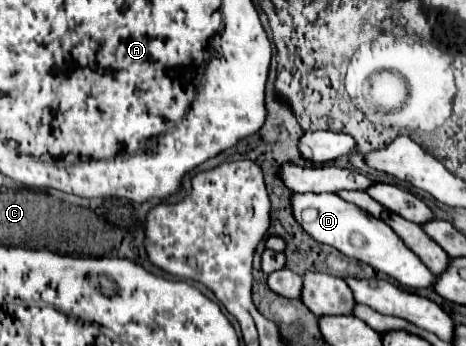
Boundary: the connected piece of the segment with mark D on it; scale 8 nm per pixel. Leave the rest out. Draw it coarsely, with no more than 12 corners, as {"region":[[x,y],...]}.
{"region":[[328,193],[292,195],[318,243],[406,289],[436,275],[368,211]]}

